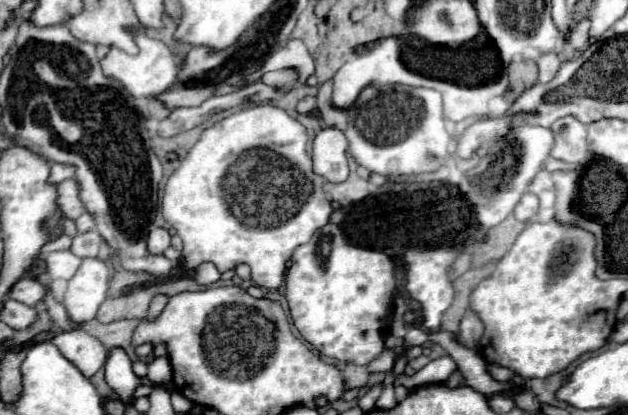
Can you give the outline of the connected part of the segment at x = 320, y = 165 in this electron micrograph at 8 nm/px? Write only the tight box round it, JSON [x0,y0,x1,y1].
[312,128,348,182]

